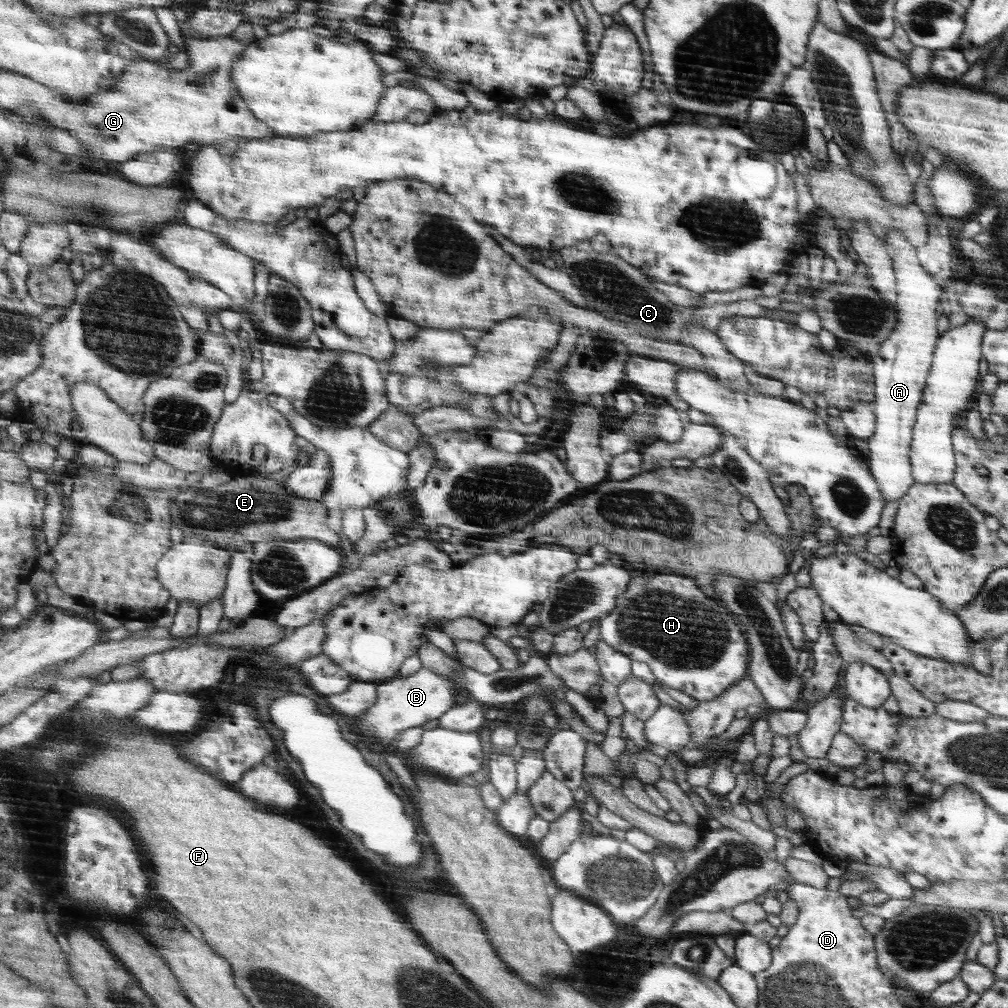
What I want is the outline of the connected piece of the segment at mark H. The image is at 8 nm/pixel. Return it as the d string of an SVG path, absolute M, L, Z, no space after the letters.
M656 574L651 579L642 576L640 582L630 585L629 590L618 597L615 608L596 623L602 641L631 660L645 662L658 684L682 690L696 700L713 700L746 676L746 666L749 666L747 638L742 636L732 612L722 602L708 598L692 578L678 574Z

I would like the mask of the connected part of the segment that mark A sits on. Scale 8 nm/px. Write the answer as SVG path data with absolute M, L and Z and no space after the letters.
M890 229L885 234L885 240L894 249L892 259L897 282L897 326L872 360L876 386L873 400L876 429L866 441L870 449L867 460L870 474L876 480L878 492L886 505L899 501L915 484L910 466L910 443L913 442L918 409L924 401L930 369L933 368L934 353L942 336L942 330L938 330L938 322L942 322L938 306L942 306L942 294L947 295L947 292L944 292L943 284L936 284L932 274L921 267L916 247L902 231Z

